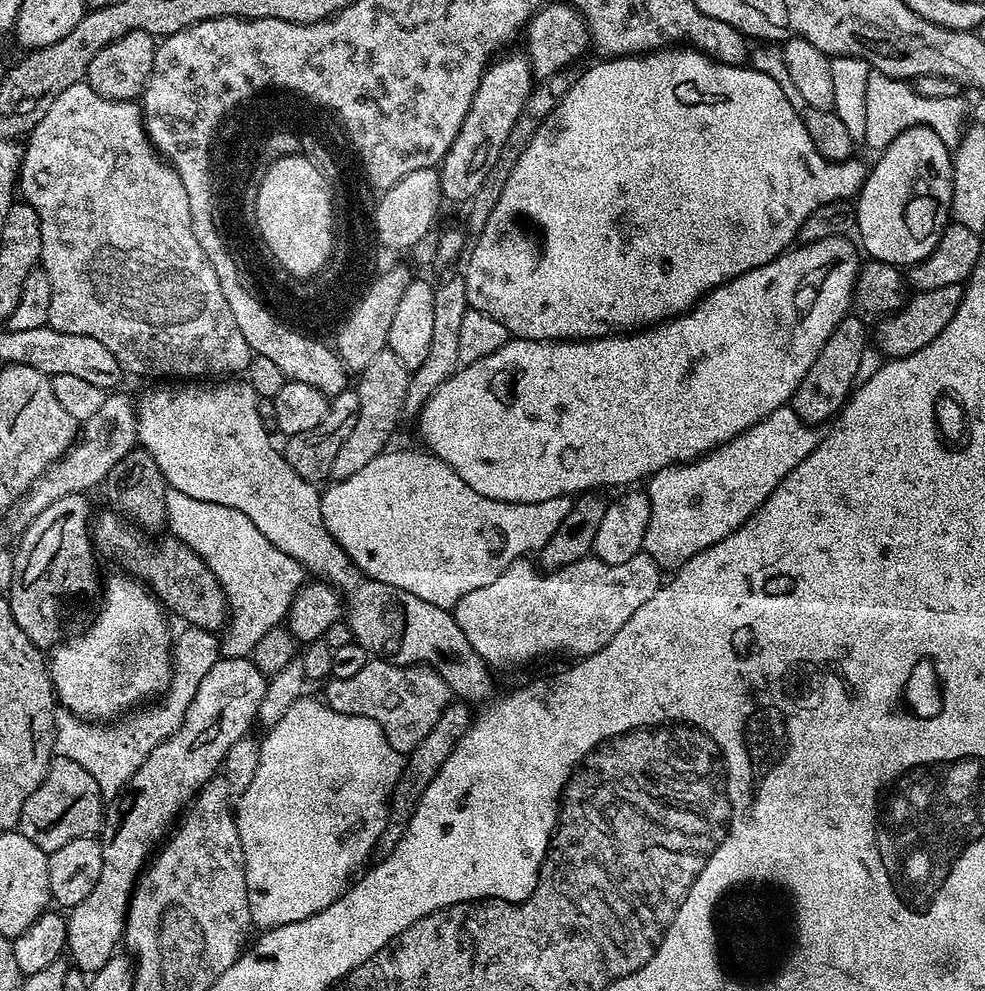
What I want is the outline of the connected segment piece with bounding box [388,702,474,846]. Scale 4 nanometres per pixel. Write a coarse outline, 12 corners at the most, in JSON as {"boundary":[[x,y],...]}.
{"boundary":[[449,703],[407,753],[390,793],[392,844],[406,834],[426,786],[472,726]]}

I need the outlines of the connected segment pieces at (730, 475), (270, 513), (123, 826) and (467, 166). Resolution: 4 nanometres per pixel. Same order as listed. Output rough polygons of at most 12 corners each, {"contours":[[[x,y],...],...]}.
{"contours":[[[785,406],[646,481],[643,551],[675,570],[819,446]],[[247,379],[170,394],[167,487],[230,506],[346,601],[352,639],[457,697],[489,665],[449,609],[371,580]],[[224,656],[107,809],[66,952],[102,970],[168,824],[249,735],[269,683]],[[493,59],[438,165],[445,201],[478,194],[534,77]]]}

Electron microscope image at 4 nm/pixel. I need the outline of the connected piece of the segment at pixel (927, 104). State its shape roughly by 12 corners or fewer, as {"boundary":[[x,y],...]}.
{"boundary":[[879,74],[866,82],[863,143],[883,150],[932,128],[949,150],[964,136],[963,95],[922,97]]}

